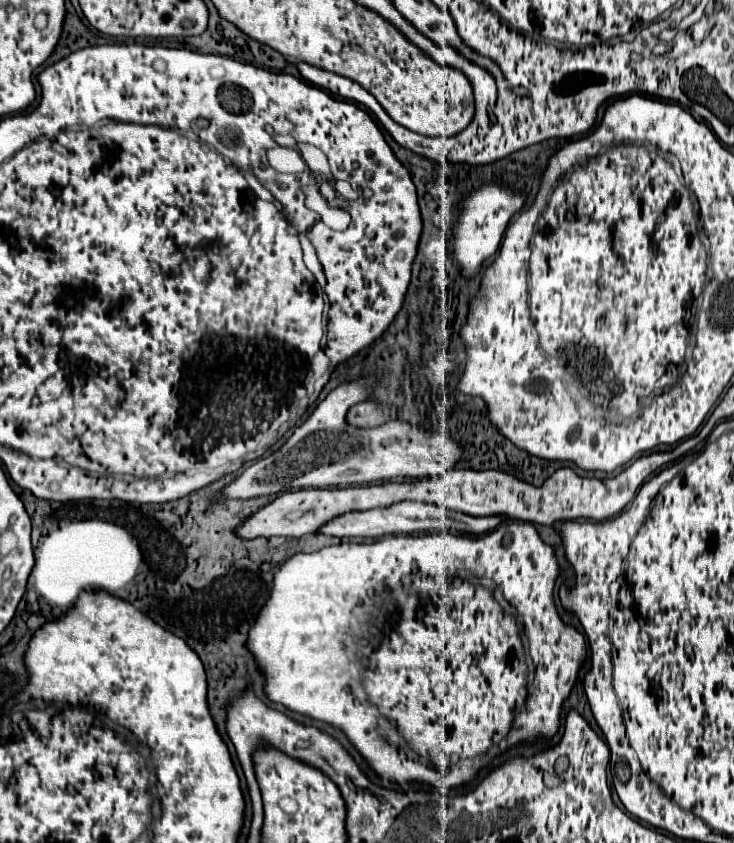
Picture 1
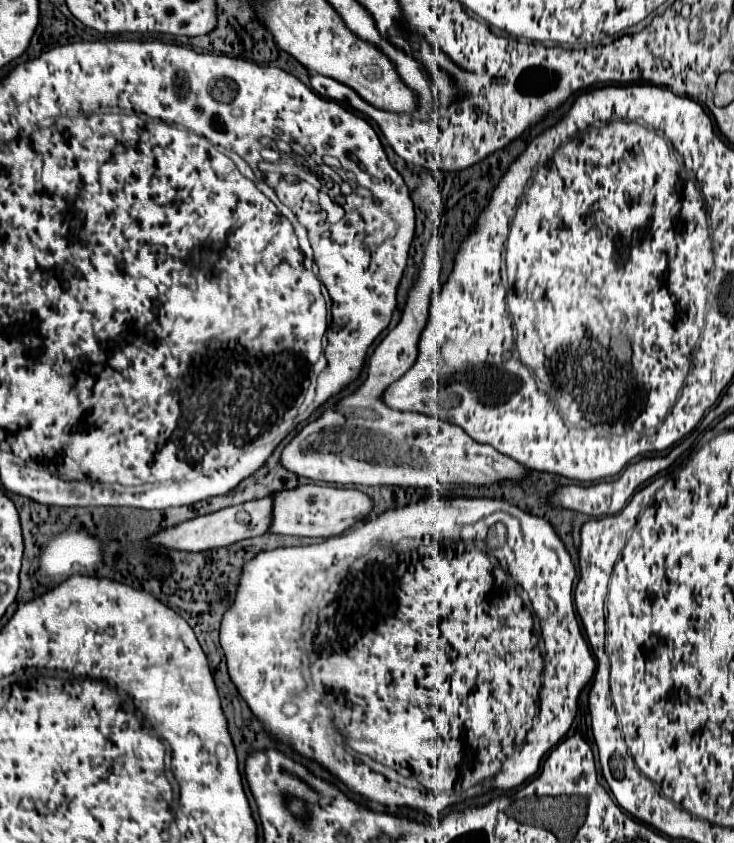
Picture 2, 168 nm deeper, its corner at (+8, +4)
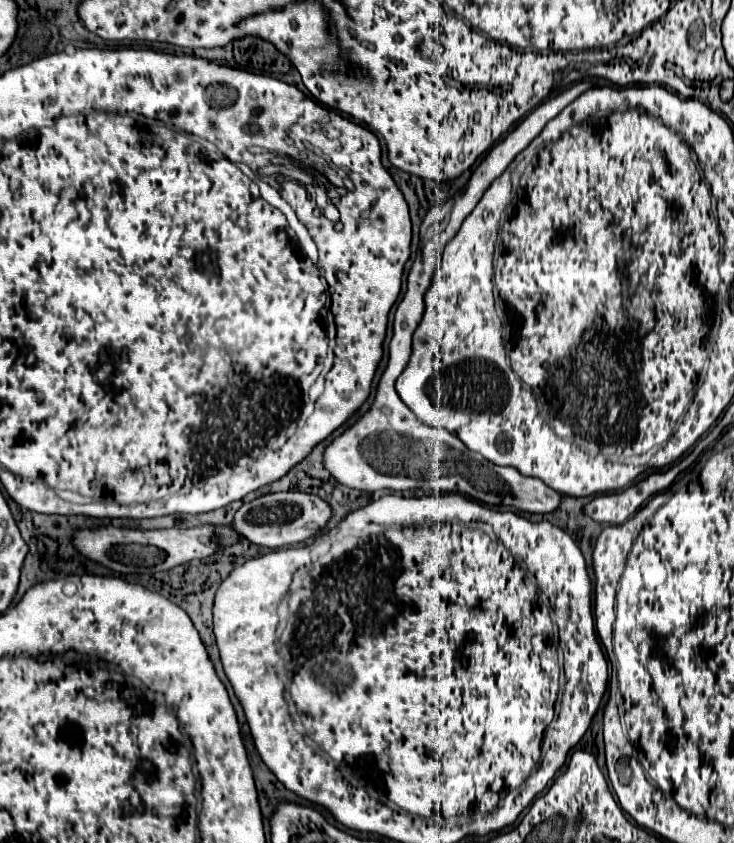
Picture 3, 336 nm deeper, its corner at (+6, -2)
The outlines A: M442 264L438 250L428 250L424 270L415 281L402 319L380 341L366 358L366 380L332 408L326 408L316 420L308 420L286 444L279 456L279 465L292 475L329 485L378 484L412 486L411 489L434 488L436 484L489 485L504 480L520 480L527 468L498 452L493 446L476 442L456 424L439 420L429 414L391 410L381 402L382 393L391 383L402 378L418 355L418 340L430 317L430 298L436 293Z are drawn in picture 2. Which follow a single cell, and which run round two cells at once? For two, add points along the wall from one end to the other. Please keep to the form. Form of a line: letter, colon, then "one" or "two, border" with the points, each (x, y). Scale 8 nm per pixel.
A: one

